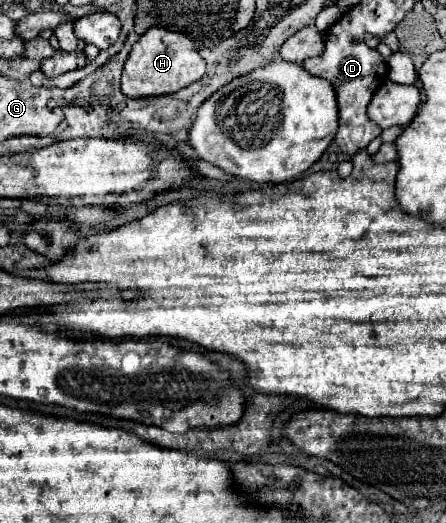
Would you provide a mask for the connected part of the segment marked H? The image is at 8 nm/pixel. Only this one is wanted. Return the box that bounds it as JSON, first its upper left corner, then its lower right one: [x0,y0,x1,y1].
[122,28,206,98]

